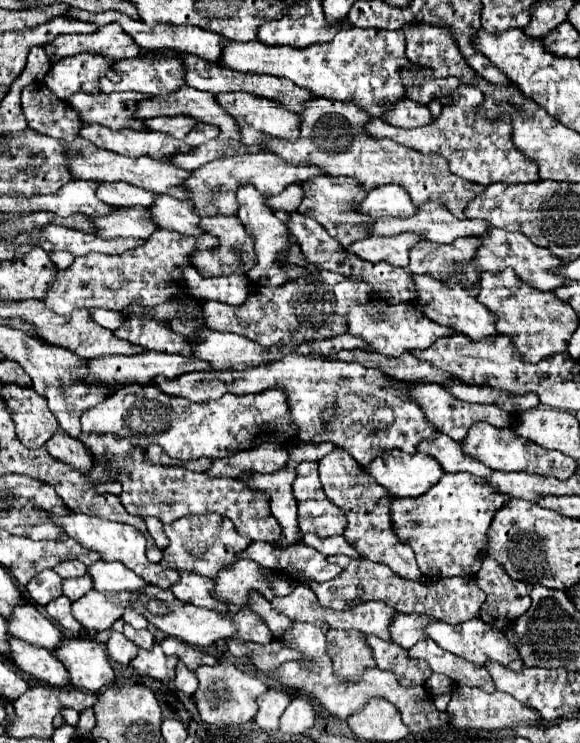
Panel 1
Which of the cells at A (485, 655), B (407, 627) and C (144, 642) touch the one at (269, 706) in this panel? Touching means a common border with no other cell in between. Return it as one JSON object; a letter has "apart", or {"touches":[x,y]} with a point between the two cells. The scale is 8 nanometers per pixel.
{"A":"apart","B":"apart","C":"apart"}

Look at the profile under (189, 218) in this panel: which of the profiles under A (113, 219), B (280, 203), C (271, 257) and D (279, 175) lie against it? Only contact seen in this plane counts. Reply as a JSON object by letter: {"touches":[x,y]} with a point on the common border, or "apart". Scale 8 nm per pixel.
{"A":{"touches":[153,219]},"B":"apart","C":"apart","D":{"touches":[195,208]}}

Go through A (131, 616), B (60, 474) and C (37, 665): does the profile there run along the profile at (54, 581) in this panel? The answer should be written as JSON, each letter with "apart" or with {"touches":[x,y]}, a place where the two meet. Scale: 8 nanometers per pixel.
{"A":"apart","B":"apart","C":"apart"}

